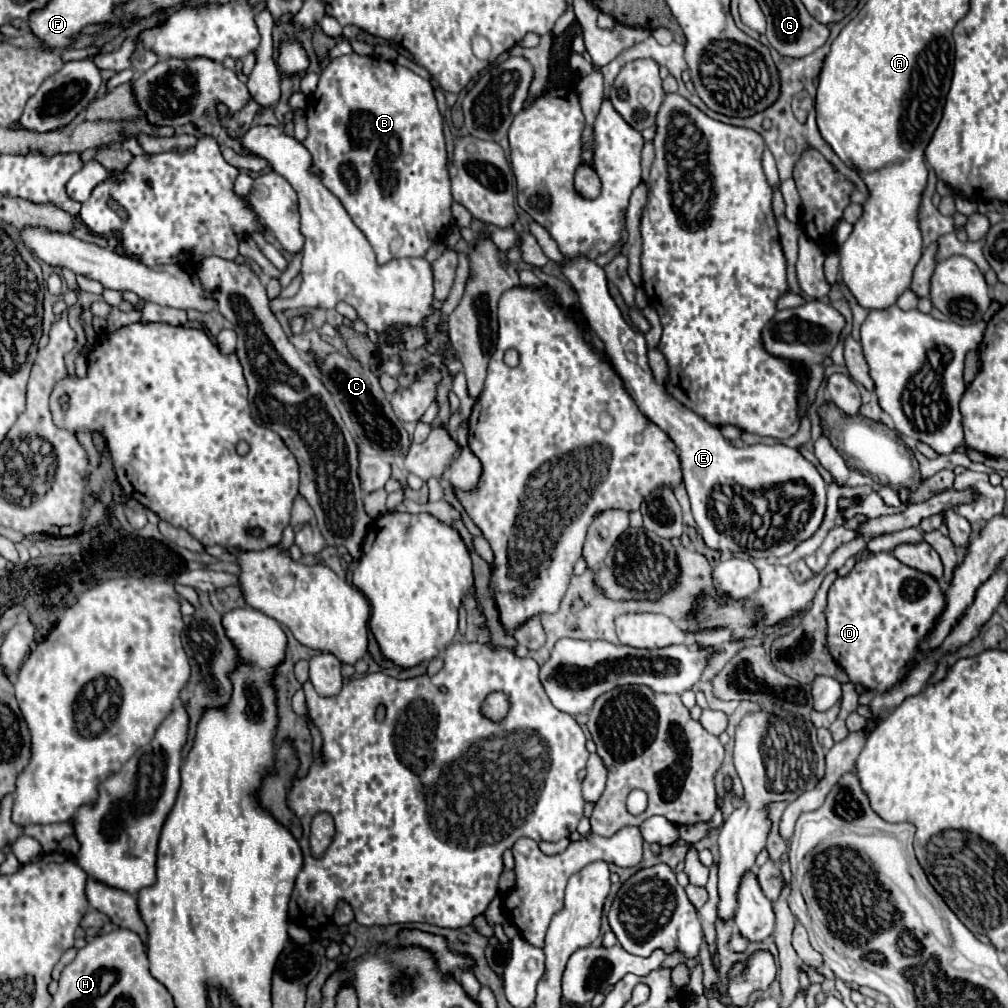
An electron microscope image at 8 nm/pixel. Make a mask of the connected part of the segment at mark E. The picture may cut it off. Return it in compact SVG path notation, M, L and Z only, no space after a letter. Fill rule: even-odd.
M574 258L562 266L562 272L580 296L580 310L584 312L588 326L606 344L606 354L610 356L610 362L612 362L616 374L622 378L624 388L628 390L628 394L632 396L632 400L636 402L640 412L648 420L652 420L656 426L660 426L670 436L670 440L676 444L676 448L680 450L684 486L688 490L688 496L692 502L692 514L694 514L694 520L698 524L698 530L700 530L704 542L714 550L730 550L730 552L744 550L752 558L768 558L770 554L772 556L786 556L800 542L808 540L820 528L820 524L824 520L824 512L826 512L826 482L820 476L820 472L816 470L816 466L812 462L808 462L796 448L790 448L786 444L772 444L772 446L754 444L754 446L736 448L720 434L718 426L708 424L704 418L700 418L698 414L694 414L692 410L682 406L680 402L674 402L674 398L670 398L666 394L664 386L654 382L654 376L650 372L648 358L646 358L648 348L646 348L644 334L632 330L632 326L624 322L618 306L614 304L614 300L608 294L604 270L592 260ZM786 482L798 482L800 500L796 502L796 506L800 504L800 518L790 518L788 520L790 522L788 534L784 532L784 538L770 540L772 544L768 544L766 548L756 548L754 542L752 544L738 542L730 532L720 532L716 528L714 520L708 516L708 500L714 486L718 486L718 484L720 486L724 486L724 484L734 486L736 484L744 490L760 490L766 486L776 486L776 484L786 484Z

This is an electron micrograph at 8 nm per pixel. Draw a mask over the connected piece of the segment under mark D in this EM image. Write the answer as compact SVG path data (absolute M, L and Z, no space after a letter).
M888 552L864 556L846 576L838 576L828 590L828 650L854 684L886 692L918 656L920 642L930 634L944 606L946 598L934 576L902 564Z

